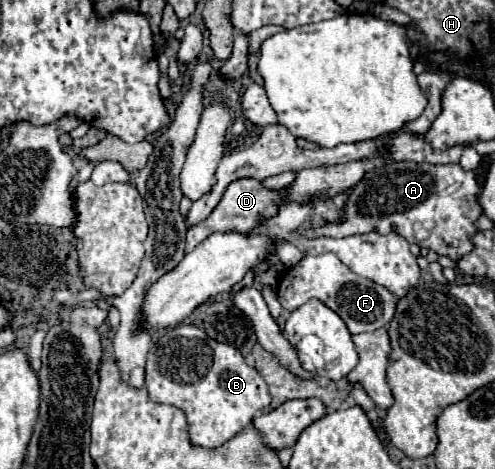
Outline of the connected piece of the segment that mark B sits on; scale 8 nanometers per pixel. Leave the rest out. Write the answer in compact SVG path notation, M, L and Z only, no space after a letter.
M193 325L169 329L155 341L147 355L145 387L155 403L183 409L191 443L205 449L219 447L235 437L251 423L257 411L271 403L267 383L257 369L249 367L235 347L211 339L203 329Z

